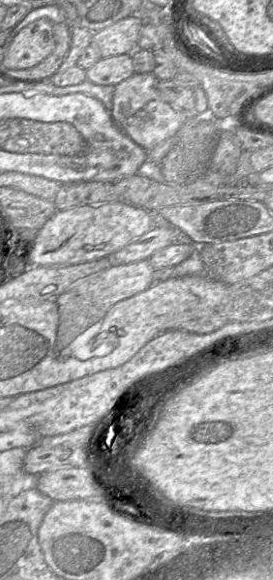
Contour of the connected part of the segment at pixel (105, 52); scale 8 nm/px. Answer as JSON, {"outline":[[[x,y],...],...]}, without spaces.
{"outline":[[[128,16],[93,34],[93,45],[101,58],[132,53],[143,26],[137,16]]]}

